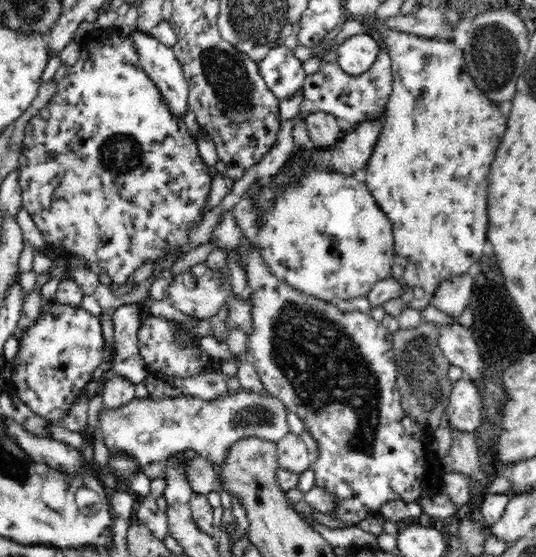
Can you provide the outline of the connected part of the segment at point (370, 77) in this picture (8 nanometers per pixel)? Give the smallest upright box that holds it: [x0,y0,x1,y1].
[300,45,392,125]

